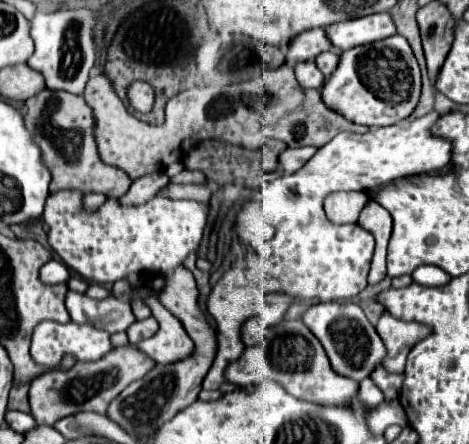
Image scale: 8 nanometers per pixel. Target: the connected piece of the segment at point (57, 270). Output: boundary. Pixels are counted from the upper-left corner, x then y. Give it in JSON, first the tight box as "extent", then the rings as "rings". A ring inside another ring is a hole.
{"extent":[41,260,69,284],"rings":[[[49,260],[43,268],[41,268],[41,280],[45,280],[45,284],[59,284],[59,282],[67,282],[69,278],[69,270],[63,262],[57,260]]]}

